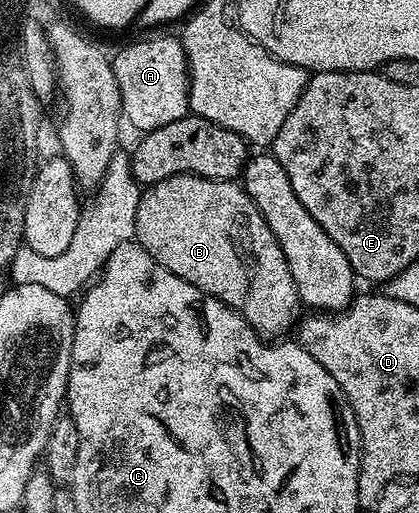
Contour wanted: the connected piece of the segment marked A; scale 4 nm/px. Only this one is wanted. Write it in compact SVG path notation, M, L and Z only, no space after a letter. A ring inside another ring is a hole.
M156 35L153 39L140 39L137 43L128 43L115 56L111 56L114 81L118 81L120 94L120 110L123 118L128 119L140 130L147 133L154 129L162 129L162 125L170 125L170 121L178 121L188 110L188 58L184 52L183 42L172 35Z

